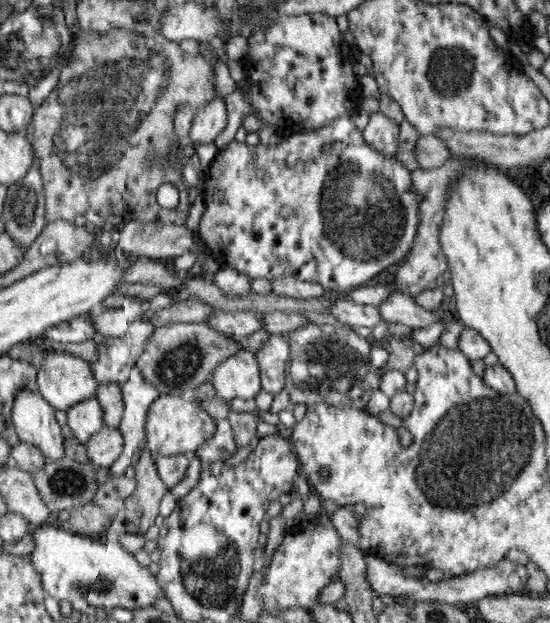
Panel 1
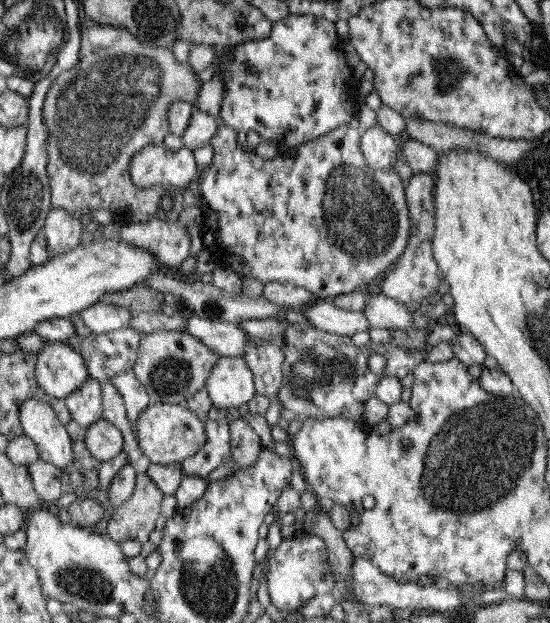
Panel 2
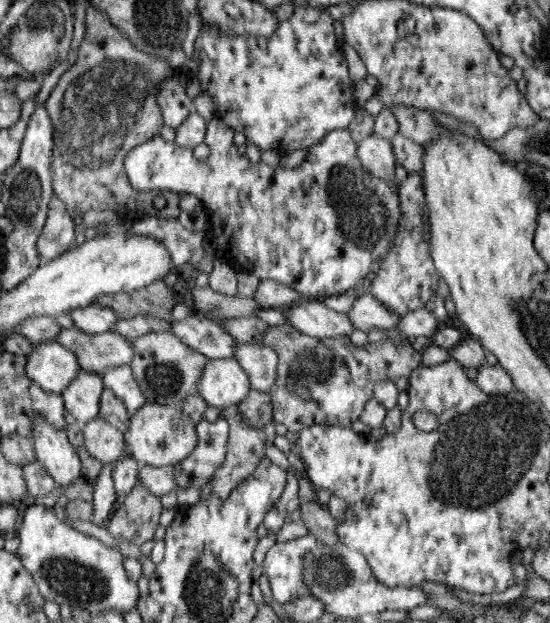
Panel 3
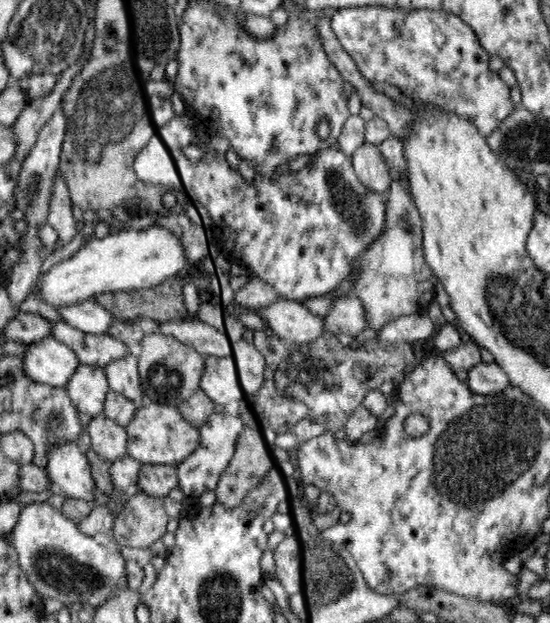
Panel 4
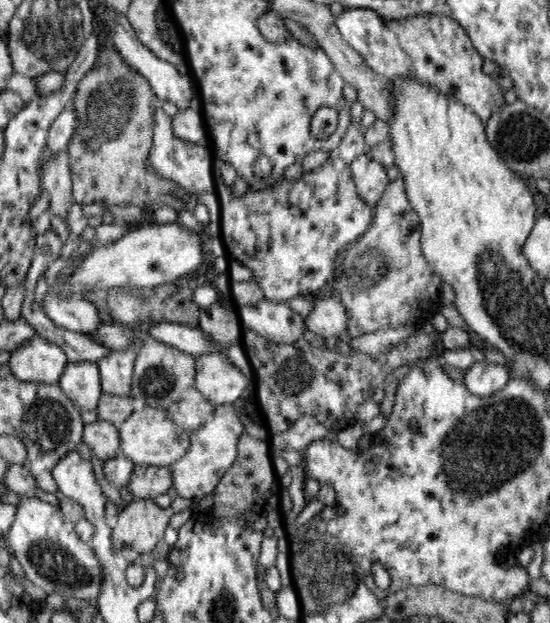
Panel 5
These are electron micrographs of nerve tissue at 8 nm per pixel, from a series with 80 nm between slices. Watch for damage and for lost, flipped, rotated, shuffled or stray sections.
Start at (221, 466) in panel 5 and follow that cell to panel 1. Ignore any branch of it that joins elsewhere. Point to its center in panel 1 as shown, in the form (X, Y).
(223, 446)

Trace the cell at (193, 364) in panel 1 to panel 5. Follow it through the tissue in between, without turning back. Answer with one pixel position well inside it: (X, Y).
(163, 375)

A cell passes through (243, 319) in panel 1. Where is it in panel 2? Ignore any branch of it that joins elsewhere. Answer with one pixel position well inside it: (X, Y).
(227, 339)

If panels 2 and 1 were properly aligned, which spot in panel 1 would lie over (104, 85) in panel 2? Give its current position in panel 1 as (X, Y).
(103, 91)

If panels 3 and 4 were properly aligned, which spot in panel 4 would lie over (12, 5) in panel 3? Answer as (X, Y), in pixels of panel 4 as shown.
(21, 2)

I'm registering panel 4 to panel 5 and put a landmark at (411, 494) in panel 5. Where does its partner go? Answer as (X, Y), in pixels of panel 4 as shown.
(412, 494)

